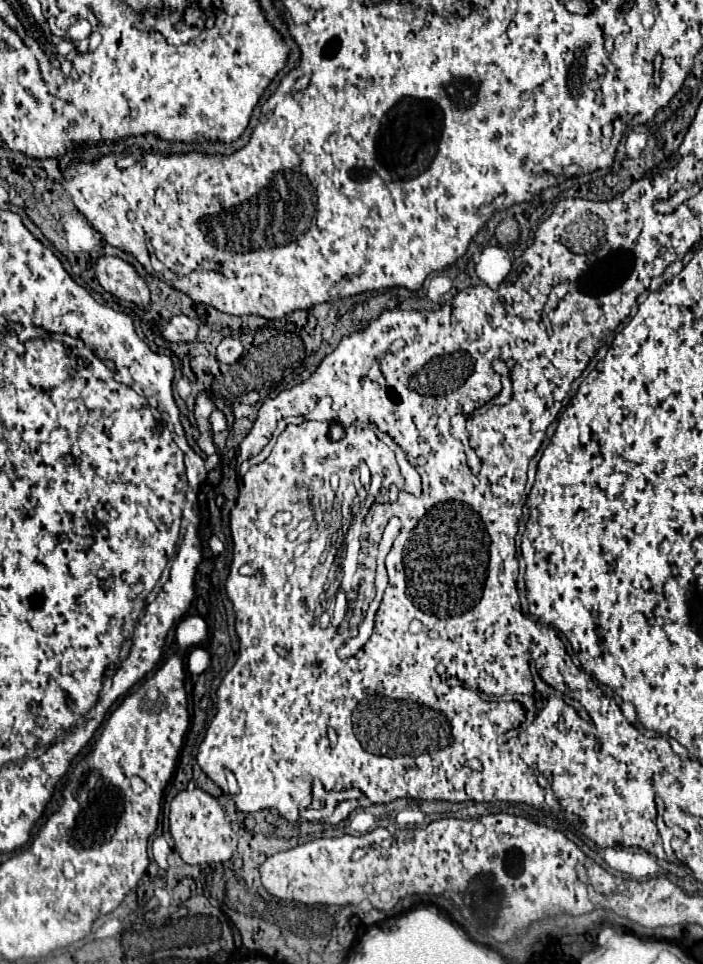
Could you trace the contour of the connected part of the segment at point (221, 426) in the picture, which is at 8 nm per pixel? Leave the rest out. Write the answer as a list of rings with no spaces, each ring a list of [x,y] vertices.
[[[215,409],[215,411],[209,415],[209,425],[211,425],[211,431],[213,431],[213,433],[225,431],[225,429],[227,429],[227,417],[225,417],[225,413],[221,413],[221,411]]]

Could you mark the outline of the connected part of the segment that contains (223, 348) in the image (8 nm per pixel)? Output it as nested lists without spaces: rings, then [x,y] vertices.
[[[225,337],[216,349],[216,357],[222,363],[236,363],[242,356],[244,347],[237,338]]]

